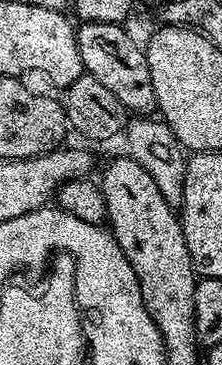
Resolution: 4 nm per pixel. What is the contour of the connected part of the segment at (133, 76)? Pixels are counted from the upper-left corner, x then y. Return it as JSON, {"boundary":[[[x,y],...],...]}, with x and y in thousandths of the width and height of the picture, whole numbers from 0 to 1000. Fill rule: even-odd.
{"boundary":[[[383,60],[347,74],[356,151],[369,156],[378,200],[423,208],[554,285],[559,299],[613,318],[667,318],[703,301],[694,230],[676,219],[676,175],[644,132],[536,63]]]}

